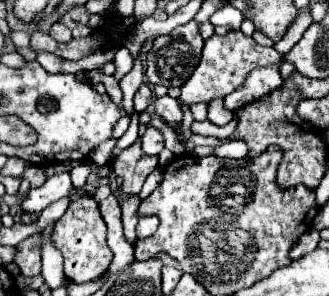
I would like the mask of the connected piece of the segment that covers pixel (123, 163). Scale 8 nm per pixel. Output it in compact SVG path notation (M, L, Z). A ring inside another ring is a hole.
M139 140L135 144L131 144L129 148L125 148L115 160L113 160L113 172L117 176L123 178L121 190L123 194L139 194L145 178L157 168L159 158L147 158L141 152Z

